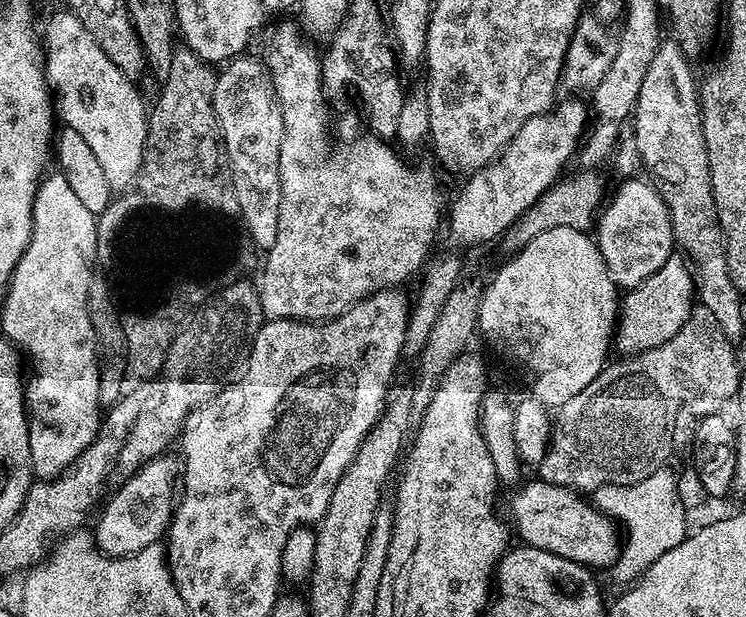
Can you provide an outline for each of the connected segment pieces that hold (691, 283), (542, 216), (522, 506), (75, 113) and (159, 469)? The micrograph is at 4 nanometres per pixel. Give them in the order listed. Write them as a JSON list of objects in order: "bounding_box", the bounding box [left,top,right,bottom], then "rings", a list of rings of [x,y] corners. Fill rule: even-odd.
[{"bounding_box":[614,254,696,357],"rings":[[[673,254],[654,274],[650,275],[636,288],[629,288],[619,301],[619,319],[616,321],[614,348],[621,357],[635,356],[662,342],[670,342],[678,330],[694,311],[696,300],[696,281],[692,278],[692,269],[685,257]]]},{"bounding_box":[502,170,606,254],"rings":[[[576,170],[573,176],[565,175],[547,188],[535,204],[525,210],[519,219],[502,236],[505,248],[510,254],[515,254],[537,236],[546,230],[569,228],[579,232],[588,232],[597,223],[598,213],[606,200],[604,180],[596,170]]]},{"bounding_box":[509,478,622,570],"rings":[[[541,478],[521,483],[509,502],[511,527],[529,548],[541,548],[550,554],[570,558],[593,570],[615,565],[622,547],[622,536],[611,516],[601,512],[574,488],[551,484]]]},{"bounding_box":[42,10,149,194],"rings":[[[61,10],[56,12],[44,24],[42,28],[42,48],[46,53],[44,58],[44,75],[48,78],[49,89],[54,93],[54,108],[64,119],[63,123],[67,127],[78,130],[82,138],[94,150],[98,158],[102,171],[106,173],[106,182],[110,182],[113,193],[120,194],[120,191],[131,189],[136,182],[136,176],[142,166],[142,154],[144,153],[144,143],[148,133],[149,113],[144,112],[144,100],[140,97],[140,92],[135,88],[133,81],[94,42],[90,30],[82,26],[82,22],[72,12]]]},{"bounding_box":[94,454,181,556],"rings":[[[165,454],[155,456],[137,472],[131,473],[125,479],[128,481],[109,498],[100,521],[97,522],[96,528],[94,527],[97,548],[105,556],[133,556],[146,546],[157,543],[167,533],[168,523],[172,520],[181,472],[177,457]]]}]

